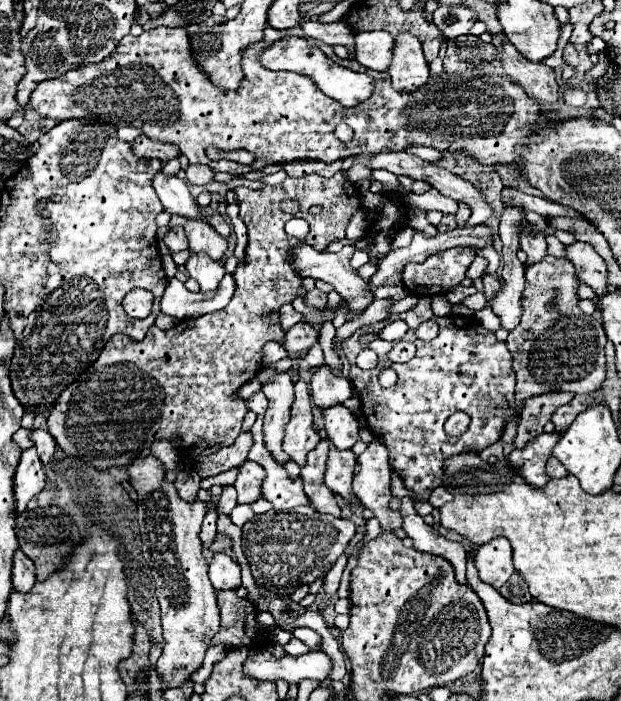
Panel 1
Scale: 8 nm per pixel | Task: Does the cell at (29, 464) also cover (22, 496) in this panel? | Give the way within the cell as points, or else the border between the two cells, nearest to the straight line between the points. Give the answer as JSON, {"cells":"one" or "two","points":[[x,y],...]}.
{"cells":"one","points":[[27,479]]}

